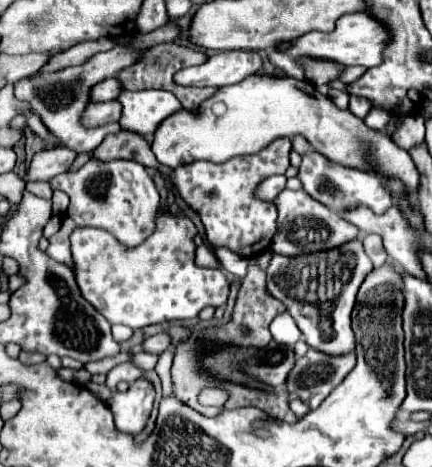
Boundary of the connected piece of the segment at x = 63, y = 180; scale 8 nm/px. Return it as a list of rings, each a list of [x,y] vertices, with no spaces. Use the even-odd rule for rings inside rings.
[[[88,160],[80,170],[68,170],[50,178],[52,190],[62,190],[70,196],[70,206],[62,220],[60,230],[50,238],[50,246],[46,254],[50,258],[64,262],[72,268],[70,256],[70,234],[72,228],[80,226],[98,226],[114,234],[124,246],[138,246],[140,242],[154,232],[154,218],[160,206],[158,190],[146,172],[146,168],[134,160]]]

